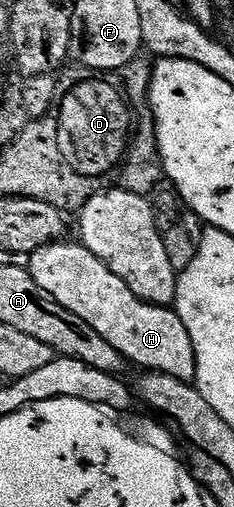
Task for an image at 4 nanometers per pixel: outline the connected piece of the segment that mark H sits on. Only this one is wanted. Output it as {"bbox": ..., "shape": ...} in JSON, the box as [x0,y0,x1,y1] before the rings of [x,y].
{"bbox":[26,242,197,381],"shape":[[[53,242],[30,253],[31,261],[26,269],[30,272],[33,282],[37,282],[37,286],[41,286],[45,294],[49,294],[61,306],[65,306],[65,310],[77,314],[81,322],[93,326],[93,330],[97,330],[97,334],[101,334],[101,338],[105,338],[105,342],[109,342],[109,346],[113,346],[113,350],[117,350],[124,361],[132,360],[147,372],[160,372],[178,380],[194,381],[197,358],[193,354],[193,342],[189,338],[189,330],[185,330],[185,322],[181,322],[174,307],[163,307],[143,301],[82,242],[67,243]]]}

